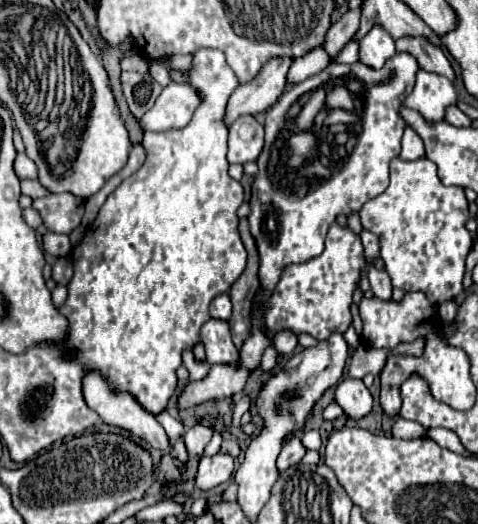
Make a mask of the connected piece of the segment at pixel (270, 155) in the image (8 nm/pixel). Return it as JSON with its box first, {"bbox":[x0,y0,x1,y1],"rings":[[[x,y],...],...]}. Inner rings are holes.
{"bbox":[177,52,419,408],"rings":[[[399,52],[395,54],[381,70],[375,70],[371,66],[365,66],[363,62],[355,62],[351,66],[331,62],[321,74],[307,78],[301,84],[295,84],[287,88],[277,104],[293,104],[299,100],[301,94],[307,94],[319,86],[323,86],[329,78],[341,78],[347,76],[347,70],[363,82],[363,118],[361,118],[361,132],[355,138],[355,144],[349,152],[345,152],[345,146],[329,146],[329,152],[321,152],[321,164],[303,160],[301,166],[293,168],[293,150],[289,144],[291,134],[297,130],[295,124],[287,122],[287,108],[281,110],[269,110],[265,116],[265,146],[263,152],[257,158],[259,174],[255,176],[255,182],[251,186],[251,214],[249,214],[249,230],[255,238],[257,250],[259,250],[259,292],[253,298],[251,304],[251,332],[249,338],[245,338],[243,346],[239,348],[239,360],[235,364],[213,364],[209,368],[209,374],[203,380],[191,380],[185,384],[183,392],[177,398],[179,408],[191,408],[197,404],[205,404],[219,398],[229,398],[235,394],[241,394],[251,372],[259,368],[263,352],[269,348],[269,328],[263,322],[263,314],[267,312],[265,302],[271,298],[271,290],[275,290],[281,272],[285,266],[293,262],[307,262],[323,252],[327,230],[335,224],[339,214],[353,214],[359,212],[361,206],[375,198],[375,194],[383,194],[389,182],[389,162],[391,158],[399,156],[401,152],[401,136],[405,130],[405,122],[399,116],[399,106],[403,104],[403,98],[411,94],[415,86],[415,74],[419,70],[419,64],[415,62],[413,54]],[[273,214],[279,228],[277,234],[265,234],[263,224],[265,216]]]}

